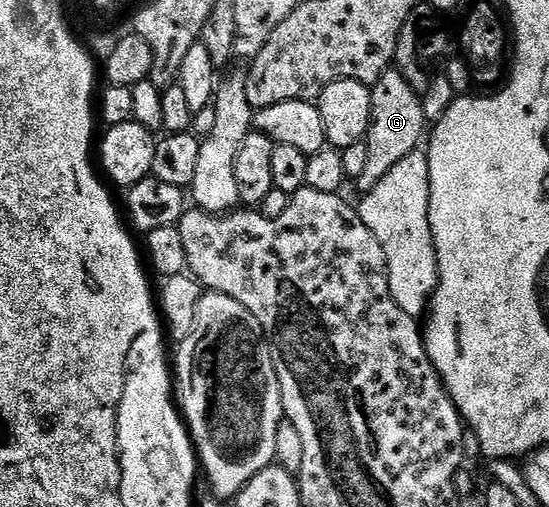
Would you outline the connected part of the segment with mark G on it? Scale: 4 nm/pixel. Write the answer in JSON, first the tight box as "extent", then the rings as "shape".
{"extent":[354,70,426,194],"shape":[[[395,70],[384,72],[375,84],[371,85],[371,89],[372,121],[366,137],[369,154],[362,176],[354,180],[354,186],[360,194],[374,190],[374,186],[378,186],[378,182],[382,182],[382,178],[386,178],[386,174],[390,174],[390,170],[394,170],[394,166],[398,166],[398,162],[406,158],[406,154],[415,152],[421,147],[426,136],[421,93],[415,92],[410,82],[406,82],[406,78],[402,78],[400,72]]]}

